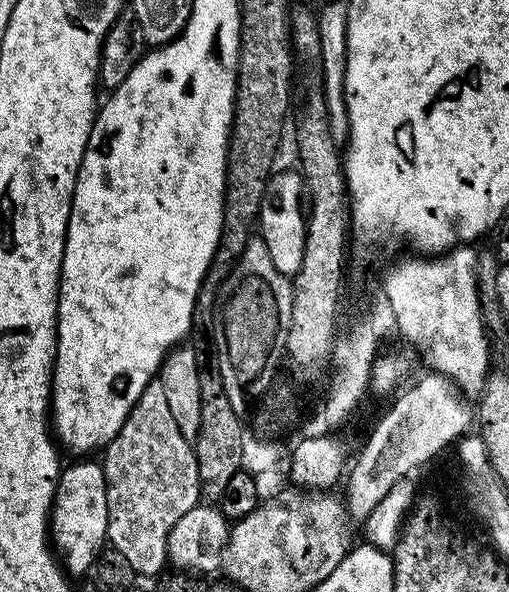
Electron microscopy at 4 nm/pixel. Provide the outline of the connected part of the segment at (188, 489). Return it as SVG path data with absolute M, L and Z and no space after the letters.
M159 380L149 382L138 396L130 416L122 424L118 436L102 451L102 465L106 476L106 504L108 505L108 537L111 549L122 552L130 568L137 575L159 575L168 562L170 528L201 501L198 480L198 460L193 443L178 428L166 400L166 391Z

